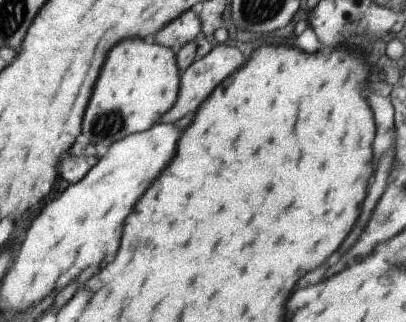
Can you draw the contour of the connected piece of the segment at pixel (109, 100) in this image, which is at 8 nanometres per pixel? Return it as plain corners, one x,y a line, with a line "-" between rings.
137,38
121,40
107,52
93,84
81,122
81,134
87,136
91,144
108,147
129,134
144,131
159,122
161,115
173,106
179,87
180,72
170,48

